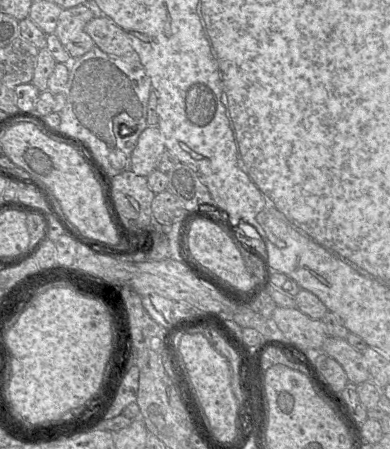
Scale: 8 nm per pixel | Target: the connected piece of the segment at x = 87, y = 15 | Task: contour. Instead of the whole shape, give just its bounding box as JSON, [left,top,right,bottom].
[55,2,101,59]

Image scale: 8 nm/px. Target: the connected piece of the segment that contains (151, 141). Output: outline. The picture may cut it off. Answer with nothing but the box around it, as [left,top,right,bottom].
[130,127,166,177]

